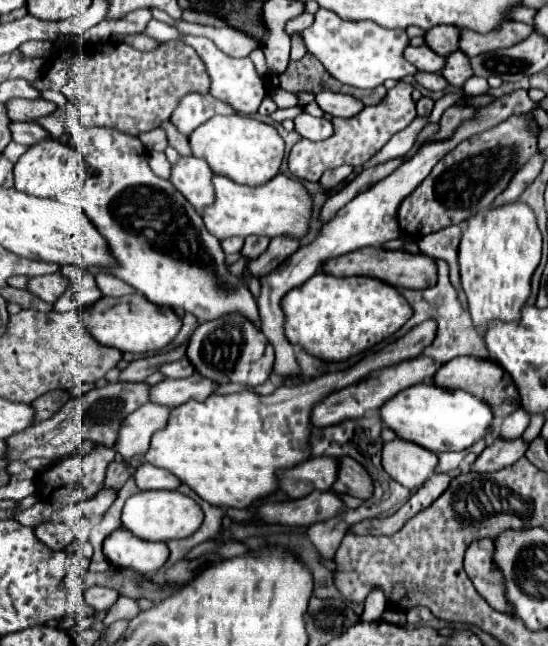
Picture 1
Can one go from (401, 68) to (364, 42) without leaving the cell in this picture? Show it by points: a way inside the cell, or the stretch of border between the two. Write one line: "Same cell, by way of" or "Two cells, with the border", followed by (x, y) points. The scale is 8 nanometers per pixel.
Same cell, by way of (398, 64)

